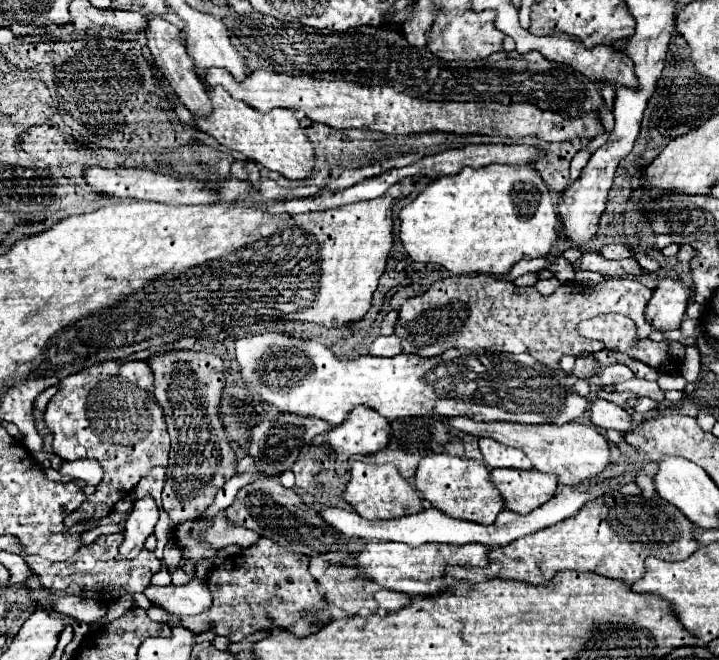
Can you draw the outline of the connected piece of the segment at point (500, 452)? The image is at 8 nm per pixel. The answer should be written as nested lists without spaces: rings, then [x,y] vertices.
[[[482,437],[480,439],[480,451],[484,457],[484,463],[492,469],[496,467],[512,467],[512,469],[532,469],[532,463],[528,463],[528,457],[520,449],[512,449],[504,443],[498,443],[494,439]]]

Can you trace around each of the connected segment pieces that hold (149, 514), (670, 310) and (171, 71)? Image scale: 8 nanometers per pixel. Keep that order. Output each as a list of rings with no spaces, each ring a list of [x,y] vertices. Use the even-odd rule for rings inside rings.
[[[144,495],[142,499],[134,501],[130,517],[126,519],[124,529],[124,543],[120,545],[120,555],[132,559],[144,547],[148,535],[154,533],[154,525],[158,523],[158,505],[152,495]]]
[[[664,277],[658,281],[658,287],[652,293],[652,299],[646,307],[646,319],[652,323],[654,329],[660,331],[678,329],[690,297],[692,289],[682,279]]]
[[[154,17],[148,21],[148,31],[146,31],[146,37],[148,37],[148,47],[152,51],[152,55],[156,57],[156,63],[158,67],[164,71],[170,87],[176,91],[176,95],[180,97],[180,101],[196,115],[208,115],[212,111],[212,103],[204,91],[204,85],[200,83],[200,79],[194,75],[194,61],[186,55],[186,47],[184,47],[184,39],[182,39],[182,31],[164,21],[162,17]]]

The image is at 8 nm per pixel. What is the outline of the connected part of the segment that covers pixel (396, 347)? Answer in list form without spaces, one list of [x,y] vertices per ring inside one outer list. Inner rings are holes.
[[[396,335],[378,337],[374,343],[368,345],[368,353],[370,353],[370,355],[378,355],[378,357],[398,355],[398,353],[402,353],[402,349],[400,349],[400,339],[396,339]]]

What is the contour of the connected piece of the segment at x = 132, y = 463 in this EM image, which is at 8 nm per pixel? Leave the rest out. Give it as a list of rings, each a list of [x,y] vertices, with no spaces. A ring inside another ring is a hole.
[[[104,361],[98,365],[92,365],[76,375],[70,375],[68,379],[60,381],[58,393],[50,399],[44,421],[48,429],[54,435],[52,451],[64,459],[64,461],[78,461],[78,459],[96,459],[104,469],[104,479],[100,485],[96,485],[96,491],[86,497],[86,501],[72,513],[66,515],[64,525],[70,529],[72,525],[92,519],[92,517],[106,517],[112,513],[118,499],[122,499],[134,485],[148,473],[148,469],[156,465],[168,465],[168,451],[170,451],[170,439],[166,431],[164,413],[160,411],[160,405],[152,399],[152,371],[148,363],[144,361]]]

